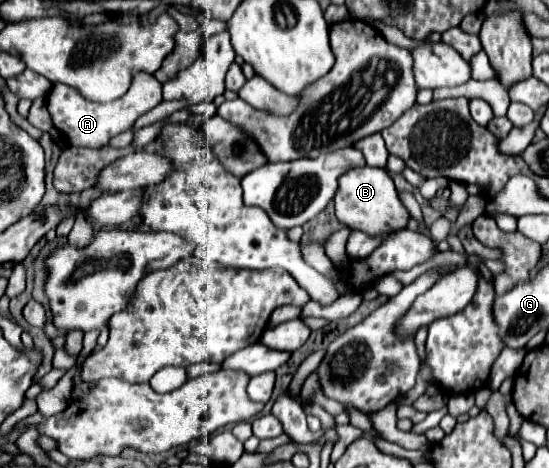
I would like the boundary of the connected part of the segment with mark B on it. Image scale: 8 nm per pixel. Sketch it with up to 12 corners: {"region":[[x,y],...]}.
{"region":[[370,165],[340,177],[334,195],[344,225],[380,235],[410,213],[392,177]]}

